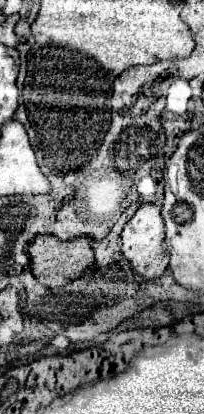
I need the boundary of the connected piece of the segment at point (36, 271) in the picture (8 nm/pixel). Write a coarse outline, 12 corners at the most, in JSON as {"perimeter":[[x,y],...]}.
{"perimeter":[[86,236],[28,244],[32,274],[64,286],[94,262]]}

